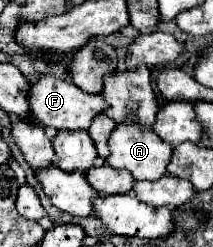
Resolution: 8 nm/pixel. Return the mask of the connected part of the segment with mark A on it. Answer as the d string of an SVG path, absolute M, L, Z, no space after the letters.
M133 119L115 127L109 139L109 149L111 149L111 155L107 163L115 169L127 169L137 181L161 179L167 173L165 167L169 163L169 155L173 155L173 147L169 143L163 143L155 131L143 131Z

